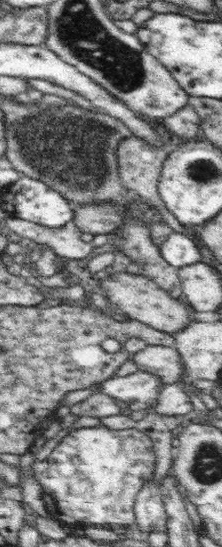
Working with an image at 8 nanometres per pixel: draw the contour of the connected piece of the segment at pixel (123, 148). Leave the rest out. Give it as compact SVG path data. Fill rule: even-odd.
M134 136L122 140L117 147L117 164L119 167L119 180L126 188L136 193L148 207L154 206L162 213L163 221L170 225L174 232L185 234L192 239L194 243L199 244L199 236L189 232L182 224L170 213L163 204L162 198L158 191L159 179L161 176L162 165L171 152L172 147L154 146L146 142L146 140Z

